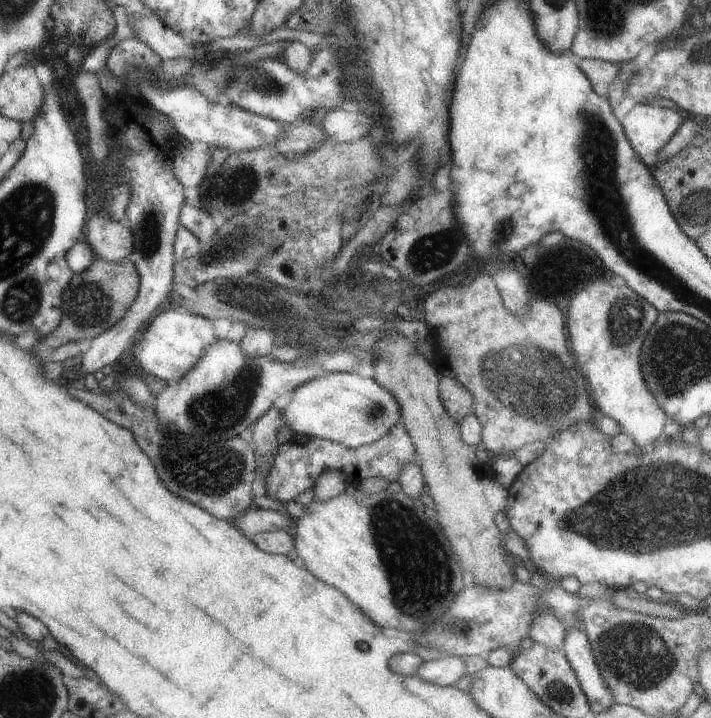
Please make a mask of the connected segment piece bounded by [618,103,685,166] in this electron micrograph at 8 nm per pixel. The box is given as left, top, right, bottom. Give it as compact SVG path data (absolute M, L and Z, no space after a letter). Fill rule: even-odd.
M636 103L618 124L637 158L649 166L653 156L679 130L681 122L685 119L672 109Z

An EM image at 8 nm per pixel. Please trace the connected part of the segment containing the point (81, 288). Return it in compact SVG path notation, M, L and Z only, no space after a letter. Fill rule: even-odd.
M94 257L93 262L85 270L73 273L67 288L61 294L61 322L51 334L43 338L47 348L55 349L67 342L75 342L79 338L91 340L103 331L111 328L123 318L127 308L135 302L139 290L139 278L131 262L126 259L117 262L105 261Z

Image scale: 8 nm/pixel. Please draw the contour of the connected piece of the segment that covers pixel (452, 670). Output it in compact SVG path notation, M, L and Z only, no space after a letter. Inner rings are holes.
M441 657L423 661L413 676L437 686L453 686L467 674L462 657Z

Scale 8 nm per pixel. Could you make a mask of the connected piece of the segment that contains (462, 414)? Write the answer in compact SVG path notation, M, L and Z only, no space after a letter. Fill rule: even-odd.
M438 375L438 395L445 414L459 424L473 413L473 400L469 391L453 377Z

